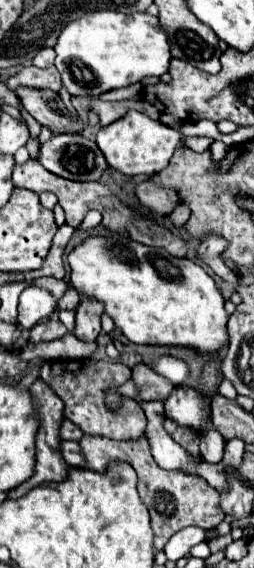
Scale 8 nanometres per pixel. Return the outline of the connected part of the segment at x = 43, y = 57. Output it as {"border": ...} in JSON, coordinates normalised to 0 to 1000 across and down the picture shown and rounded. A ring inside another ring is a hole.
{"border":[[[165,85],[142,99],[134,99],[134,116],[150,120],[189,120],[213,113],[213,88],[205,85]]]}

